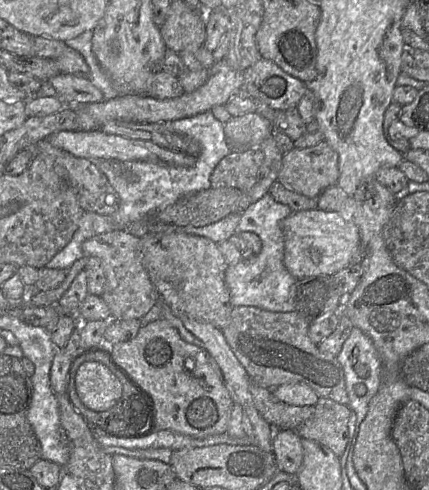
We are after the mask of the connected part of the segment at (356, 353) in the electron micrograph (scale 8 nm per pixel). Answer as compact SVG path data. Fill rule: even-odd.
M354 327L344 342L337 359L345 377L346 390L349 397L348 406L357 415L356 427L358 431L360 423L362 423L367 415L369 402L373 394L368 398L359 396L355 391L356 386L363 382L363 379L354 369L354 363L356 364L357 361L356 358L358 363L368 367L370 370L381 370L381 358L372 340L362 330ZM367 398L366 411L364 411L363 404Z

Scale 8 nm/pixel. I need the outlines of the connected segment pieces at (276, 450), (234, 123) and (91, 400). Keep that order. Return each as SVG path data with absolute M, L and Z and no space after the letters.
M275 429L272 450L278 470L297 474L303 461L301 437L294 430Z
M255 112L232 117L224 124L227 143L233 152L260 148L261 143L275 132L274 125Z
M81 362L75 373L75 389L85 407L96 412L109 410L119 401L122 385L105 363Z

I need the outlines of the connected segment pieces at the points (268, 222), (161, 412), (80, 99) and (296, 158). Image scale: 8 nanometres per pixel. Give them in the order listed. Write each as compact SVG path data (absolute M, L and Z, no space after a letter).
M267 193L254 204L251 204L242 214L237 227L237 233L251 232L261 240L261 251L253 258L245 258L229 265L225 272L225 284L229 291L230 303L233 307L256 307L271 312L293 312L291 288L296 279L286 269L284 257L284 235L281 222L293 211L286 205L276 202Z
M159 319L144 324L132 340L109 345L120 370L130 375L153 398L155 431L169 430L195 438L220 435L227 432L233 401L214 371L208 354L201 348L185 342L170 323Z
M59 73L48 82L55 88L64 102L75 104L99 103L105 96L88 78Z
M325 141L308 148L293 147L283 156L277 182L308 198L318 198L339 178L338 154Z

